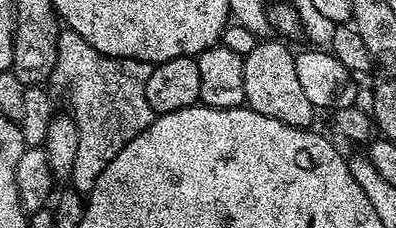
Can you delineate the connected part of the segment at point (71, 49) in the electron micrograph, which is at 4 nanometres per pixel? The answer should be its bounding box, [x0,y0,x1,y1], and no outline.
[55,30,153,194]

